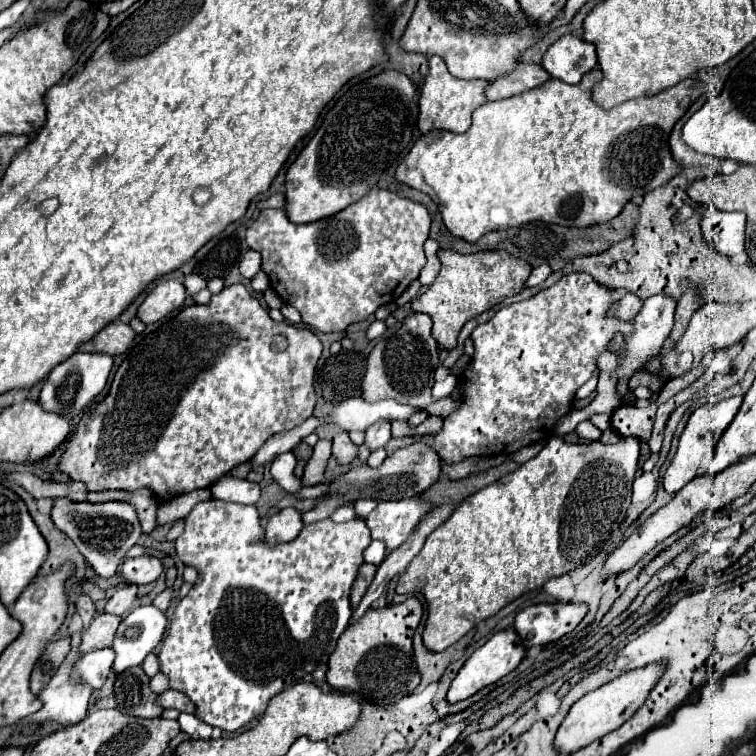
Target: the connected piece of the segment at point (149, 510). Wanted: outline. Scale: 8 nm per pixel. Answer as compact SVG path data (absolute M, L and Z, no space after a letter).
M139 488L135 492L127 490L101 490L101 492L89 492L89 502L105 502L105 500L125 501L135 504L141 529L145 534L151 534L157 524L157 504L153 500L151 488Z

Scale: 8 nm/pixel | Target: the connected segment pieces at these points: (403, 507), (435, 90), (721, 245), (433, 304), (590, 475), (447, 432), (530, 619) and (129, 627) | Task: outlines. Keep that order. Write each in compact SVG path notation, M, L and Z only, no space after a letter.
M419 498L399 500L399 502L379 502L377 508L369 514L371 538L385 540L387 552L395 550L403 540L413 532L417 520L431 506L423 504Z
M431 56L429 58L429 76L425 78L419 94L419 130L427 134L429 130L446 126L446 130L453 133L463 133L471 126L471 114L485 102L485 88L489 82L485 80L461 80L449 74L443 58Z
M711 208L703 218L705 238L725 256L735 256L745 250L745 226L747 216L743 216L743 212L723 212Z
M439 250L439 260L441 260L441 272L437 280L419 298L413 300L411 308L415 312L425 312L431 316L433 338L447 350L453 350L457 346L457 336L467 320L493 308L505 298L521 292L525 280L531 274L529 262L509 256L509 252L505 250L477 252L471 256L463 256L453 250Z
M553 436L535 458L465 498L451 518L429 534L423 550L397 582L397 594L423 592L427 600L429 614L423 630L425 648L433 652L449 648L465 636L475 622L495 616L523 592L537 590L547 580L569 574L597 556L625 520L637 460L637 438L621 438L617 444L603 444L599 440L591 444L567 444L563 438Z
M567 274L563 276L557 284L553 284L551 288L547 290L541 290L537 292L533 298L529 300L523 300L523 302L515 302L511 306L503 306L489 322L477 326L471 334L473 338L473 344L475 344L475 356L473 356L473 362L469 364L467 372L463 374L461 382L465 382L465 400L461 402L459 410L455 410L453 414L449 414L445 420L443 420L443 430L437 434L437 436L427 436L427 442L431 448L437 450L437 454L445 460L445 462L459 462L461 458L471 458L471 456L497 456L497 454L513 454L529 444L535 444L535 442L541 442L541 440L549 440L553 436L553 426L555 422L565 416L569 410L571 410L571 402L575 398L575 392L581 384L585 384L593 370L597 368L595 360L597 360L597 354L603 352L603 348L607 348L607 342L613 338L613 334L621 332L623 336L629 336L631 334L631 324L629 322L621 322L621 320L615 320L615 318L607 318L605 312L607 308L613 304L613 296L611 296L611 290L609 288L603 288L599 284L595 284L595 280L587 274Z
M535 604L515 616L513 628L529 650L533 646L545 646L569 634L583 620L585 612L585 604Z
M137 606L119 624L111 648L115 650L113 672L139 666L145 656L161 642L167 618L155 606Z

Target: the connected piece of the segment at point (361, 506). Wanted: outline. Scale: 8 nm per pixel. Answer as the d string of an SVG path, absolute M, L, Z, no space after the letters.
M361 498L361 500L357 500L355 502L355 512L357 512L357 516L359 518L365 518L373 508L375 508L375 500L369 500L369 498Z

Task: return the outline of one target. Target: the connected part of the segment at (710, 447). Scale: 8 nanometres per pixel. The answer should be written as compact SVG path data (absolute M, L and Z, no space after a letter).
M733 396L733 398L723 400L723 402L719 402L719 404L701 406L701 408L697 408L697 410L691 414L691 418L689 418L689 422L687 422L687 426L685 426L681 438L679 438L677 454L675 454L675 458L671 460L671 464L669 464L669 468L667 468L665 476L663 476L663 486L665 486L667 492L671 492L671 494L679 492L687 482L691 482L691 480L697 476L697 468L699 468L699 464L701 464L703 454L707 456L707 460L713 458L715 444L717 444L717 440L721 438L721 434L725 432L725 428L731 424L731 420L735 418L735 414L737 414L737 410L739 410L739 406L741 406L741 400L743 400L741 396Z

